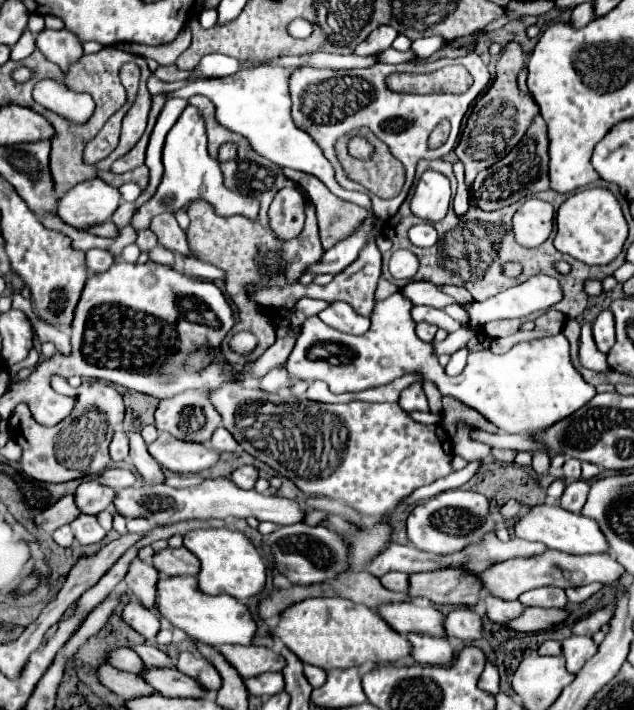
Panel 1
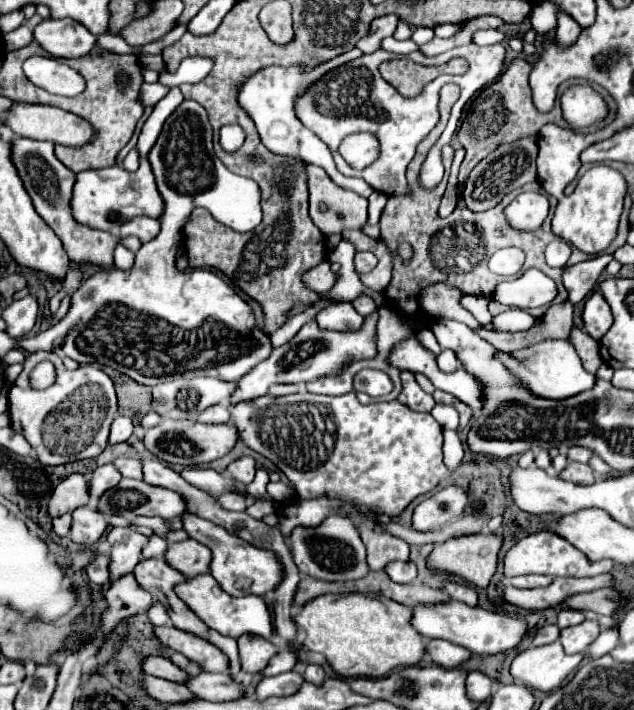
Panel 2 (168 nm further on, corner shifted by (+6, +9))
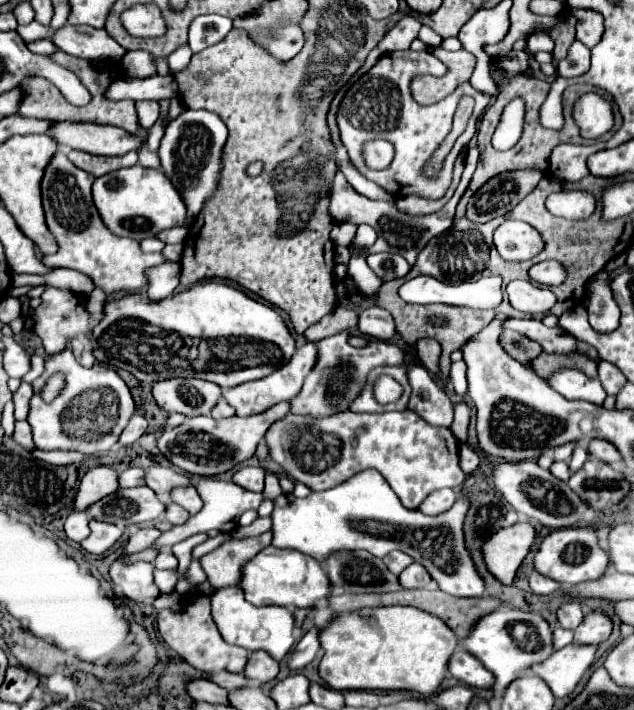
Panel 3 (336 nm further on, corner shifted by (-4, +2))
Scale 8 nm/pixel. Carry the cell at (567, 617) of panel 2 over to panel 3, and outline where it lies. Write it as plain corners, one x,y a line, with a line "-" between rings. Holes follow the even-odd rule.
580,602
562,604
562,606
558,608
558,622
560,622
562,628
574,630
582,620
584,620
584,614
582,614
582,606
580,606

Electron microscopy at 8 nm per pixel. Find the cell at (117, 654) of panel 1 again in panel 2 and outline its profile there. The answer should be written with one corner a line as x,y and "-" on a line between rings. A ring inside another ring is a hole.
148,657
144,661
144,671
148,675
168,679
168,681
174,681
174,683
186,683
186,677
188,677
186,671
178,669
170,659
164,659
164,657

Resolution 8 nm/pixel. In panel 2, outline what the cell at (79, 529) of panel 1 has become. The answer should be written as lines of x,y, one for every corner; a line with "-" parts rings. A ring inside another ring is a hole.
90,505
78,507
72,513
72,517
74,517
74,521
72,521
72,529
70,529
68,537
80,545
94,545
108,527
108,523
104,521
104,515
98,513

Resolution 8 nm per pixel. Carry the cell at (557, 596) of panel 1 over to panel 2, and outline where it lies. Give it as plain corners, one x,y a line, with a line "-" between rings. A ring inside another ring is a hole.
522,575
522,577
512,577
510,583
514,587
520,587
520,589
534,589
534,587
550,585
552,577
546,577
546,575

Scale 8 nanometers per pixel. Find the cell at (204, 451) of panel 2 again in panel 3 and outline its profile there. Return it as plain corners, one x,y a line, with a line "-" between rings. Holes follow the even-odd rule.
280,402
272,408
268,408
262,414
256,416
248,416
248,418
224,418
224,420
214,420
210,416
196,416
190,422
180,424
178,428
172,430
164,430
164,434
158,440
158,450
180,470
190,472
190,474
200,474
200,476
216,476
222,474
230,468
234,468
236,464
248,460
258,442
264,438
266,430
282,416
286,416
290,412
290,404
288,402
-
188,444
196,444
198,450
202,450
204,454
190,454
190,448
186,448

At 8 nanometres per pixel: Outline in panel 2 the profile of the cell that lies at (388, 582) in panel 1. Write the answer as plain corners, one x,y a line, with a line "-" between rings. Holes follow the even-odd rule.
392,561
384,571
394,583
412,583
416,577
416,565
412,561

